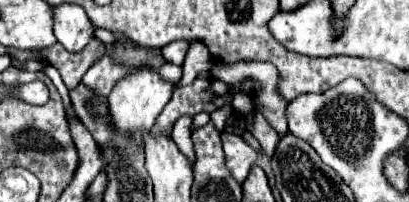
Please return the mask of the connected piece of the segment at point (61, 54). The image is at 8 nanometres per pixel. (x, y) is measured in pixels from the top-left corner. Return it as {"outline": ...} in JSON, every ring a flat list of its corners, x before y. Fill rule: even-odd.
{"outline":[[91,39,89,45,77,53,69,53,59,43,55,43,53,47,41,49,37,53,47,57,47,61,51,65,55,65,55,69,59,71,64,84,71,90,81,83,87,69,103,55,103,49,105,49,105,45,99,39]]}

